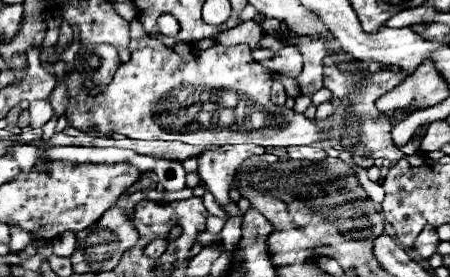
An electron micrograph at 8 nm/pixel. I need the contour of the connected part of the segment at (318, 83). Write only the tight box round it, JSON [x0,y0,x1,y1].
[287,29,329,95]

